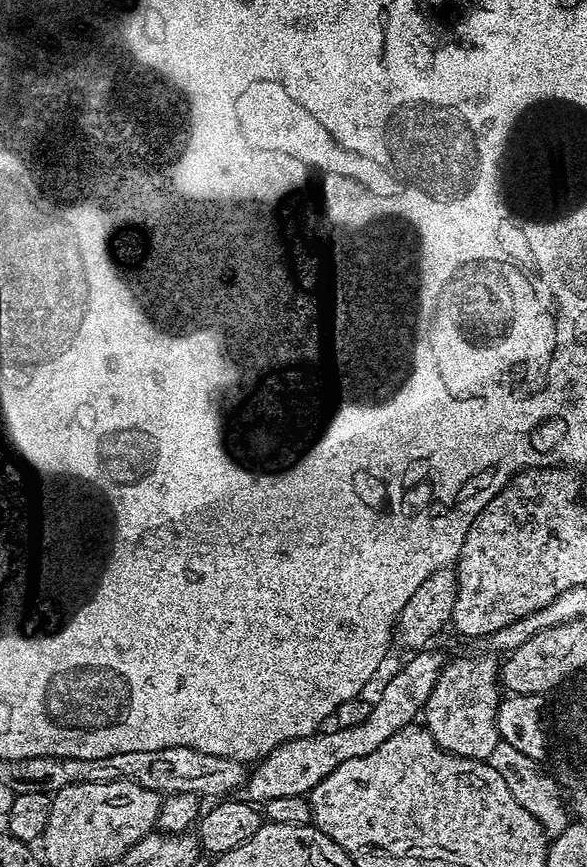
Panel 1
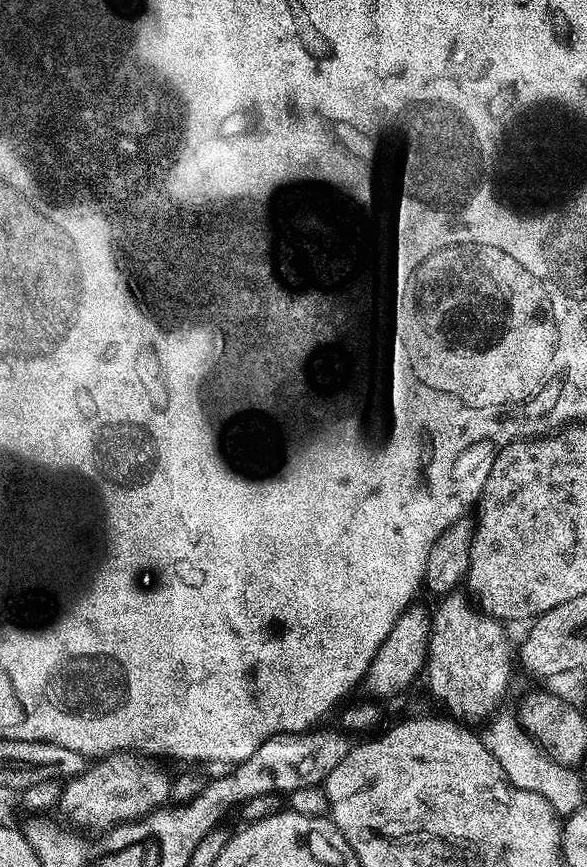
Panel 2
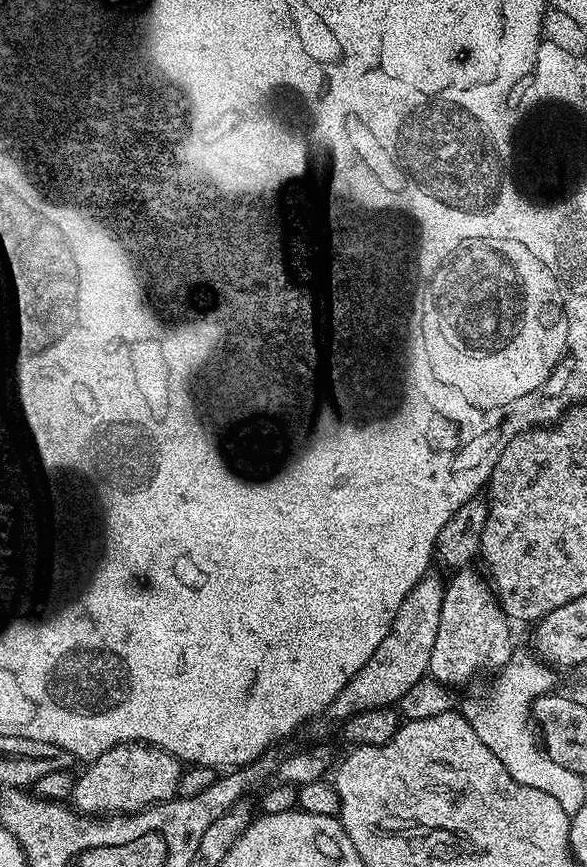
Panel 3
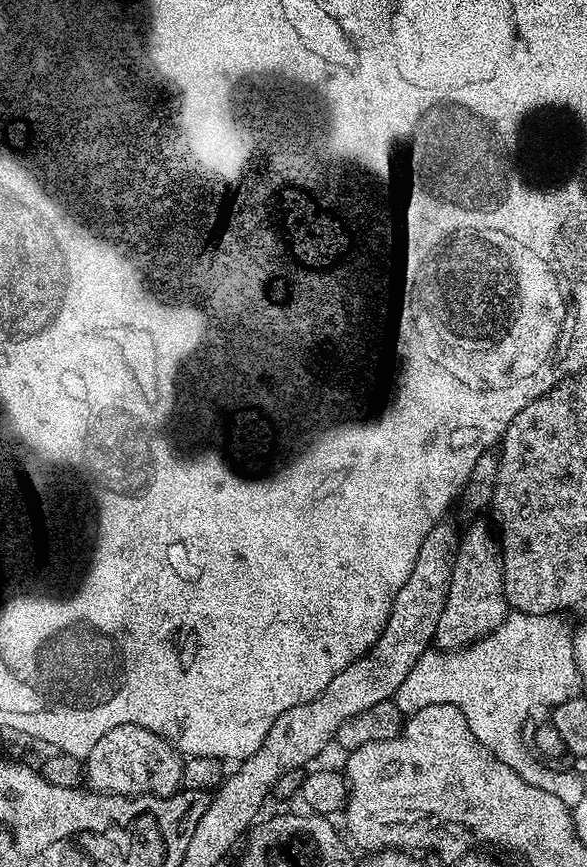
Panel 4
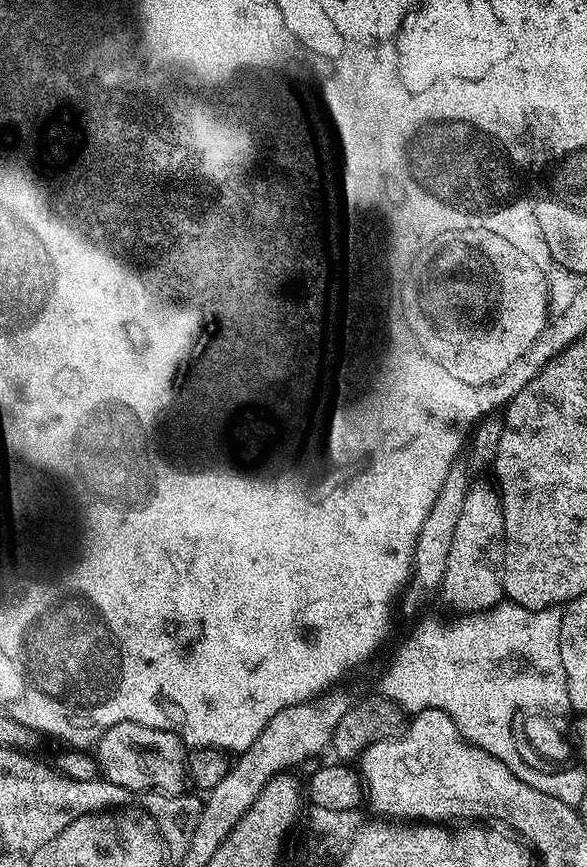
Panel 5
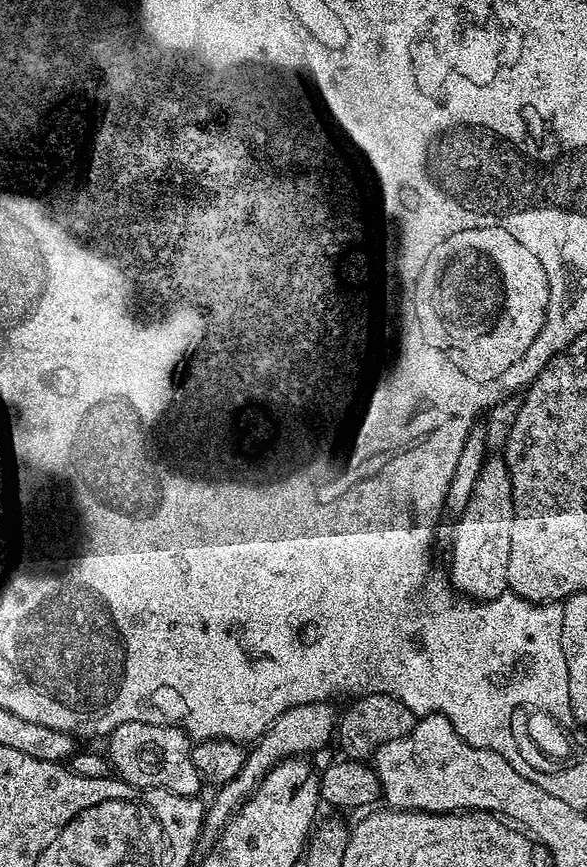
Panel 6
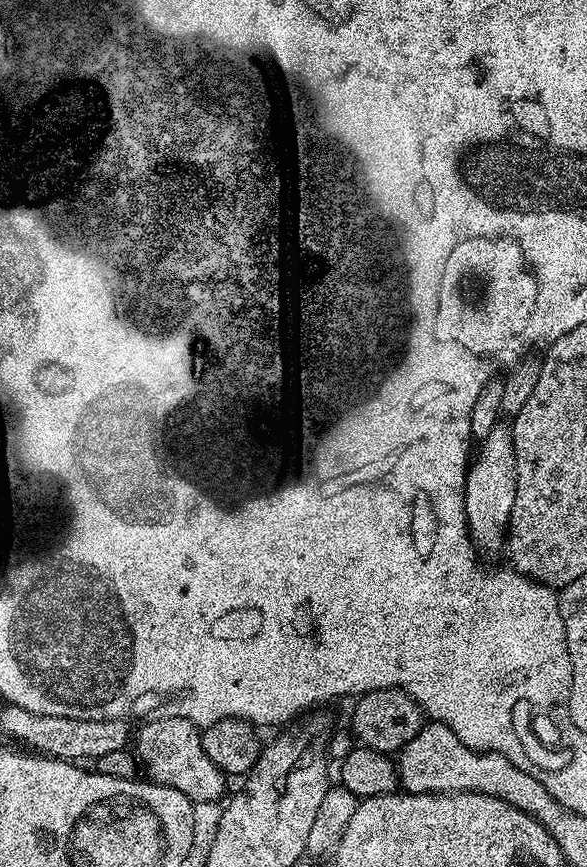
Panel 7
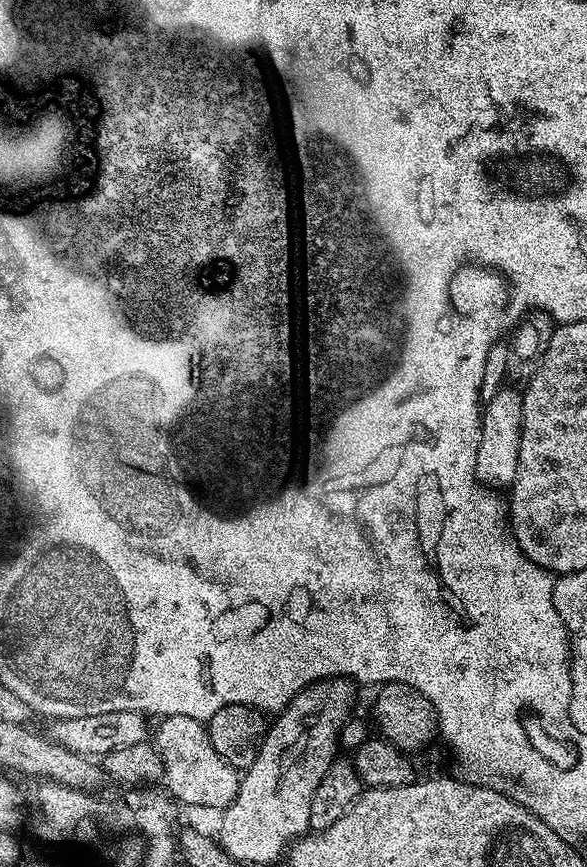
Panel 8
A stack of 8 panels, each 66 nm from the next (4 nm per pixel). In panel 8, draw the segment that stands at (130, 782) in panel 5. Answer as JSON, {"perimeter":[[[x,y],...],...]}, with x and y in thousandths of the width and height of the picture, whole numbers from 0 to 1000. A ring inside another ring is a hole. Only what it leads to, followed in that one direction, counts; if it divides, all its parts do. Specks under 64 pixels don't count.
{"perimeter":[[[310,824],[278,827],[267,835],[273,836],[262,840],[262,859],[279,880],[278,908],[308,928],[322,927],[327,932],[380,934],[395,928],[412,895],[397,881],[388,881],[385,874],[371,870],[371,865],[365,865],[353,839],[342,832]]]}

